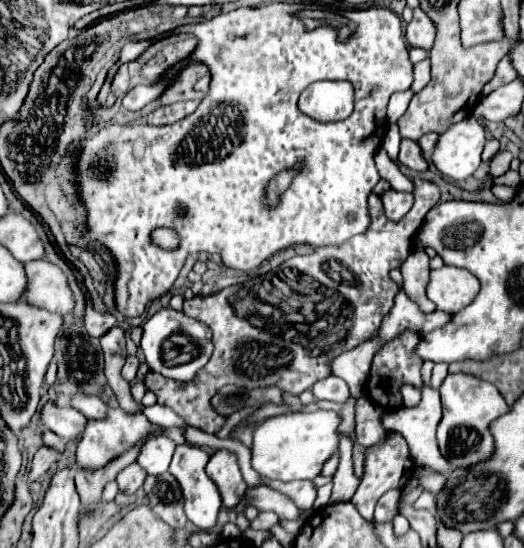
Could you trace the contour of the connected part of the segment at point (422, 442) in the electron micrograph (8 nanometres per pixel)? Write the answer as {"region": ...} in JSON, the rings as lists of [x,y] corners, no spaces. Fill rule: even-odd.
{"region":[[[422,386],[422,400],[418,406],[414,408],[400,408],[400,410],[394,410],[394,412],[384,412],[380,422],[384,426],[384,430],[396,430],[400,432],[406,442],[408,442],[408,450],[410,450],[410,456],[416,464],[422,464],[422,466],[428,466],[436,472],[446,472],[448,470],[448,462],[446,458],[440,454],[438,450],[438,442],[436,442],[436,426],[442,418],[442,408],[440,408],[440,394],[438,390],[434,390],[432,386]]]}

